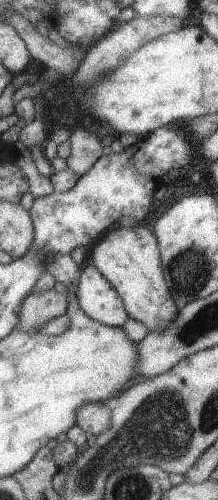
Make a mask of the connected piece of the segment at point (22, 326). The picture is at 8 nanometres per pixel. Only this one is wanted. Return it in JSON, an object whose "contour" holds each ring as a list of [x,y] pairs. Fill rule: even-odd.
{"contour":[[[53,288],[43,293],[29,293],[21,303],[19,323],[16,331],[27,331],[27,333],[39,332],[39,329],[55,319],[67,313],[69,301],[67,293],[57,293]]]}

